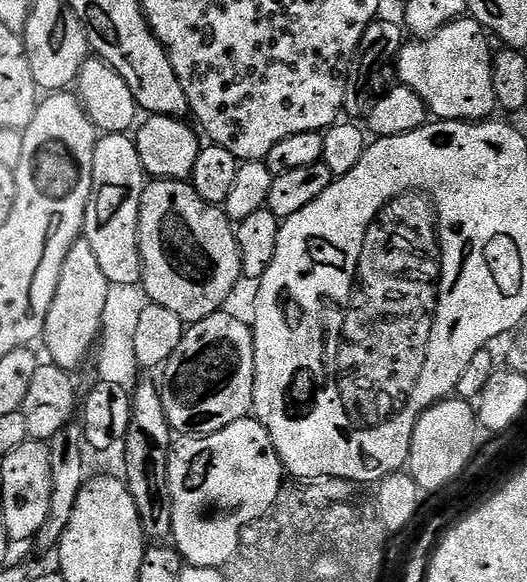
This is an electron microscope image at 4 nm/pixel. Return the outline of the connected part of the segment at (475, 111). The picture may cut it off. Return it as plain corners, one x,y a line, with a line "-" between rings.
455,20
433,36
405,43
396,57
395,75
403,87
414,90
414,94
422,98
436,120
479,122
489,119
497,107
492,77
494,48
488,45
488,40
489,33
478,21

